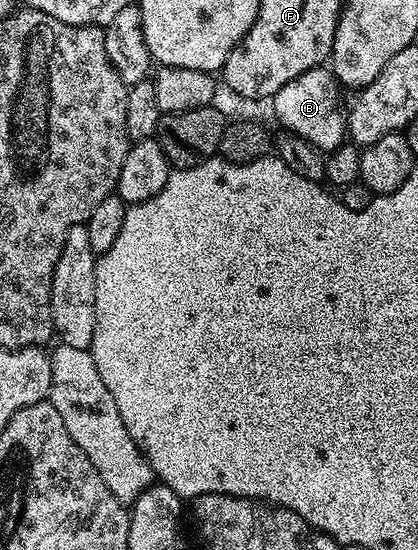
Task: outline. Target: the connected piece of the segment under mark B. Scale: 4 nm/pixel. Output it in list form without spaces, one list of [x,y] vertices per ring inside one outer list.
[[[324,66],[297,75],[287,85],[282,86],[271,99],[270,104],[277,120],[286,128],[287,133],[308,141],[318,151],[329,154],[345,143],[346,110],[338,98],[340,86],[333,71]]]

